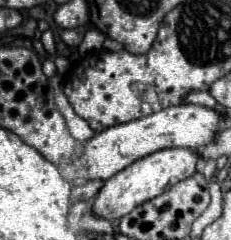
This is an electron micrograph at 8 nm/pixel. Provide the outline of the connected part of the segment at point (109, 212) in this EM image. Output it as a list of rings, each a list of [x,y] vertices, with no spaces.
[[[165,148],[159,152],[153,152],[145,158],[139,158],[137,162],[129,164],[109,180],[105,180],[103,188],[99,190],[97,198],[93,200],[93,214],[99,218],[105,218],[109,222],[117,222],[125,214],[129,214],[139,204],[167,192],[173,184],[189,178],[195,172],[197,164],[197,152],[189,148]]]

